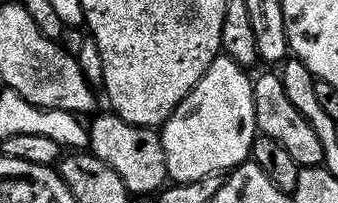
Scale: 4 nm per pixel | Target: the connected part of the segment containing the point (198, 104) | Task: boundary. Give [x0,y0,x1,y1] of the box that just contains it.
[161,54,256,183]

